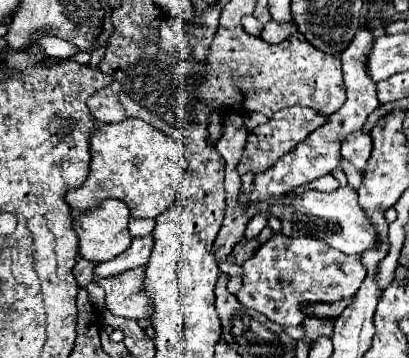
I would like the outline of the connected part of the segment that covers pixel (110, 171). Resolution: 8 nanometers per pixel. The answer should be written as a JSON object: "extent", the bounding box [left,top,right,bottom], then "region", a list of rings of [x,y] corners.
{"extent":[64,117,186,219],"region":[[[134,117],[112,125],[98,125],[90,137],[90,157],[86,181],[78,189],[70,189],[64,197],[78,213],[98,207],[104,199],[120,199],[130,207],[132,217],[154,219],[172,205],[176,187],[186,171],[182,147],[166,133],[158,133],[158,129]]]}

